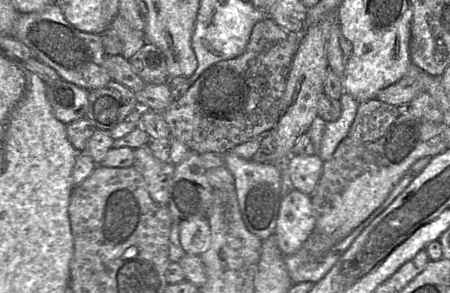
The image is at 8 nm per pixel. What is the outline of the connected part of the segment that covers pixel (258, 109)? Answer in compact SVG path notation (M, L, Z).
M265 17L253 27L246 49L240 56L209 67L184 96L164 112L170 134L198 154L209 152L224 155L241 143L273 131L281 115L286 81L299 44L296 33L281 28L271 18Z

